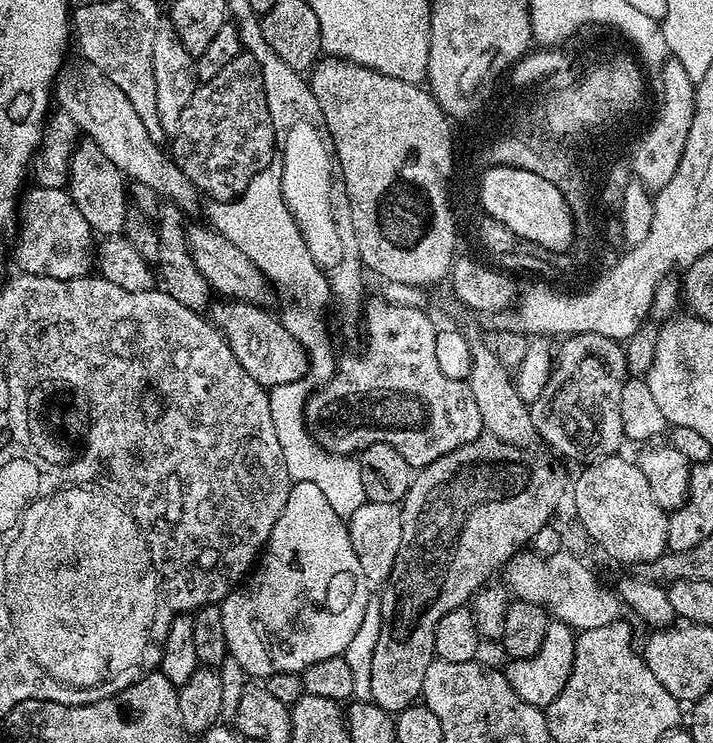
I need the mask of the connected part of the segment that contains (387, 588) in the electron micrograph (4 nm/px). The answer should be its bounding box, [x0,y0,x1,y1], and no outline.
[370,434,566,714]

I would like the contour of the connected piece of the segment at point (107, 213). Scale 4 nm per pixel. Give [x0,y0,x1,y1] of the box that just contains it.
[66,138,130,238]

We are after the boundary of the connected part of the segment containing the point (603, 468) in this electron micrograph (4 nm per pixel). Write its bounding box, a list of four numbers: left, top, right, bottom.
[570,454,669,566]

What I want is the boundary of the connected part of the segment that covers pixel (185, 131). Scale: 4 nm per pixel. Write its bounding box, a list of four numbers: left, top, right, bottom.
[171,54,278,202]

